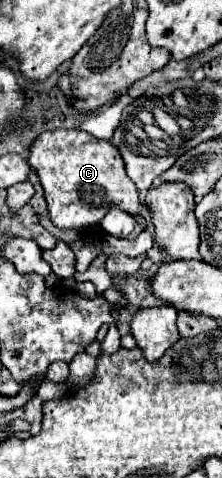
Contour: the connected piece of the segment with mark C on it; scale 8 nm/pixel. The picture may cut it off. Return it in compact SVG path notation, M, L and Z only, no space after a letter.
M76 129L44 131L30 145L30 157L26 161L40 177L48 215L60 229L86 229L98 225L112 207L120 207L132 215L148 213L148 207L140 205L138 191L124 173L124 161L120 161L110 141L96 139Z

